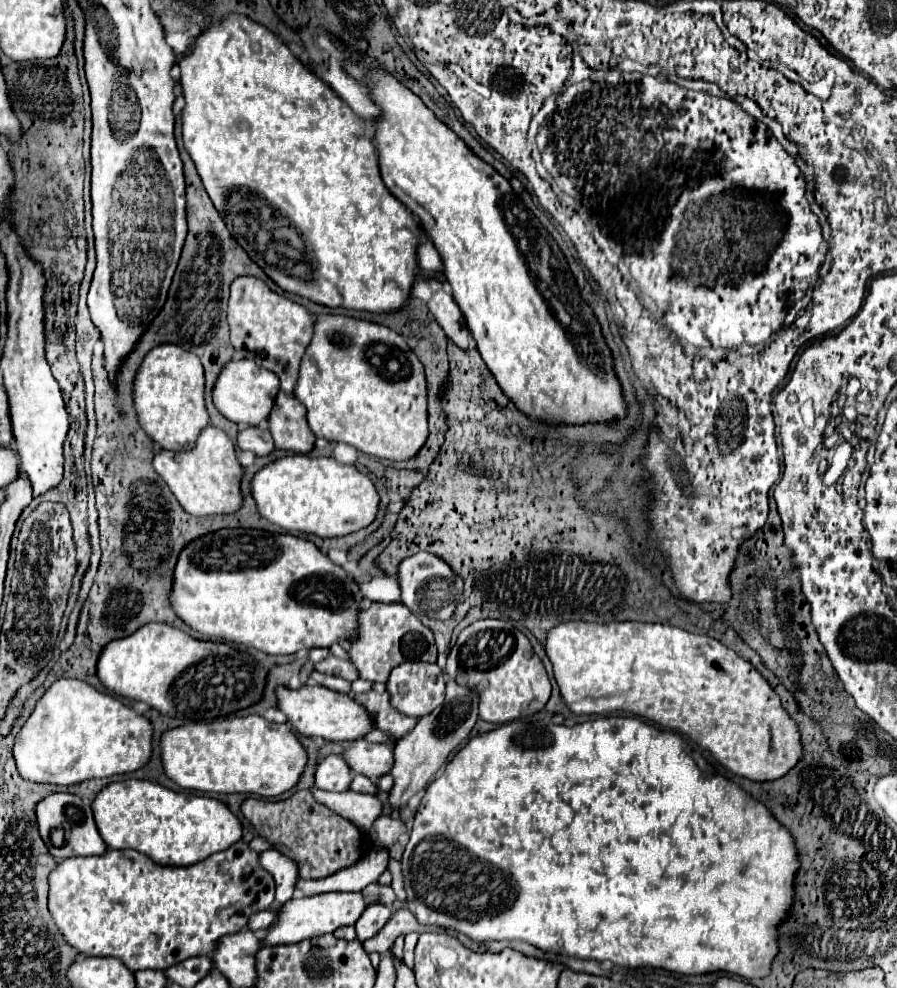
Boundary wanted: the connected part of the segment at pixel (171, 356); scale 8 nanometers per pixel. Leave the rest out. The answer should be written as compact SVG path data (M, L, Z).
M162 343L148 351L134 375L132 395L140 427L162 449L192 449L200 429L210 423L204 407L202 363L194 353L178 347L176 343Z

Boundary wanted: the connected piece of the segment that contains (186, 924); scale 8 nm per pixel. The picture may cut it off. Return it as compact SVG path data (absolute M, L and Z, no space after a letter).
M238 841L232 847L218 851L216 855L210 855L208 859L194 863L192 867L164 867L154 863L150 857L138 853L138 851L116 851L116 849L108 849L104 855L92 855L92 857L72 857L72 859L64 859L60 861L54 869L52 875L48 875L48 909L52 911L52 919L56 923L56 927L60 929L60 933L64 935L64 941L70 943L78 953L82 955L98 955L98 957L116 957L122 959L122 963L130 969L130 971L138 971L138 969L168 969L174 963L180 963L188 957L194 955L210 955L214 949L214 943L228 933L236 933L246 929L246 921L254 911L260 909L268 909L274 903L274 879L272 875L260 867L258 863L258 853L248 849L248 843Z

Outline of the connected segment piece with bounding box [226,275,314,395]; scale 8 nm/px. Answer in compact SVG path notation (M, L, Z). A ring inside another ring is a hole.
M258 277L234 279L228 299L228 325L230 325L230 343L234 345L240 357L252 359L276 373L280 379L282 391L292 395L292 389L298 379L300 359L306 345L312 339L314 317L292 299L278 295Z

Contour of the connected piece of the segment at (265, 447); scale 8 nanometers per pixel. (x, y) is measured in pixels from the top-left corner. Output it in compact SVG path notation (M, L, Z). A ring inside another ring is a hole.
M256 425L238 431L238 447L252 451L254 455L268 455L274 449L274 441L264 425Z

